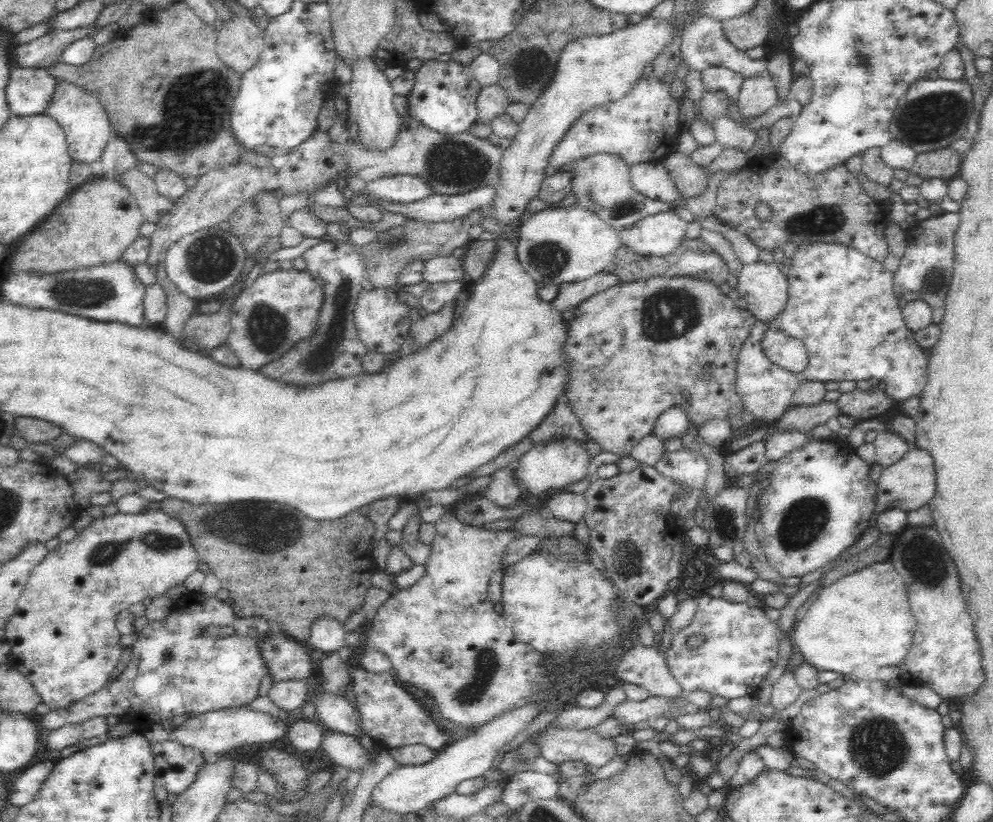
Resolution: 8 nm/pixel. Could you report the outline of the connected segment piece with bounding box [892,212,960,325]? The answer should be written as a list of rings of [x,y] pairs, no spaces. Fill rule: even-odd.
[[[948,212],[936,218],[917,221],[907,230],[907,248],[900,261],[900,267],[893,274],[892,290],[896,298],[902,298],[905,292],[916,292],[922,301],[928,303],[933,312],[933,323],[940,324],[945,313],[945,298],[952,281],[954,259],[954,236],[960,225],[960,216]]]

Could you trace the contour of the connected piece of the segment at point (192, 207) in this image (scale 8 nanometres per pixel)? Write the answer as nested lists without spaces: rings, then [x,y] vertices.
[[[235,164],[214,169],[199,176],[196,185],[187,190],[176,201],[174,208],[155,224],[155,231],[149,238],[149,256],[144,260],[144,264],[156,271],[156,268],[165,260],[165,254],[174,242],[198,230],[213,228],[229,219],[244,202],[252,200],[259,192],[266,191],[268,180],[277,171],[273,167],[262,169],[262,167],[248,164]]]

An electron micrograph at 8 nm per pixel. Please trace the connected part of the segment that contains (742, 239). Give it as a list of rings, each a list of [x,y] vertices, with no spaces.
[[[708,216],[706,220],[700,222],[700,227],[706,231],[719,233],[724,239],[728,240],[742,265],[756,264],[756,262],[759,262],[758,258],[761,251],[744,234],[733,230],[721,221],[717,221],[716,217]]]

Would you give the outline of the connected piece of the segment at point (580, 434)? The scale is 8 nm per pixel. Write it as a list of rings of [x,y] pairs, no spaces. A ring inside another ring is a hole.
[[[560,396],[554,404],[554,408],[546,414],[544,420],[530,432],[533,442],[548,442],[550,438],[573,438],[578,442],[586,442],[589,439],[575,415],[575,412],[566,402],[566,398]]]

